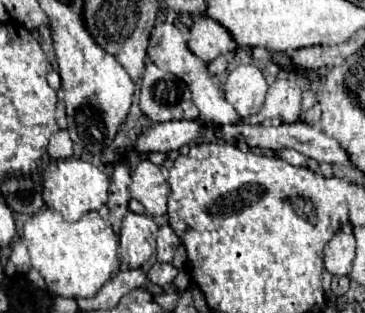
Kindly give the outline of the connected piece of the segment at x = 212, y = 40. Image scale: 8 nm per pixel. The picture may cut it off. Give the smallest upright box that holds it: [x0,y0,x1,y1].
[188,16,236,62]

